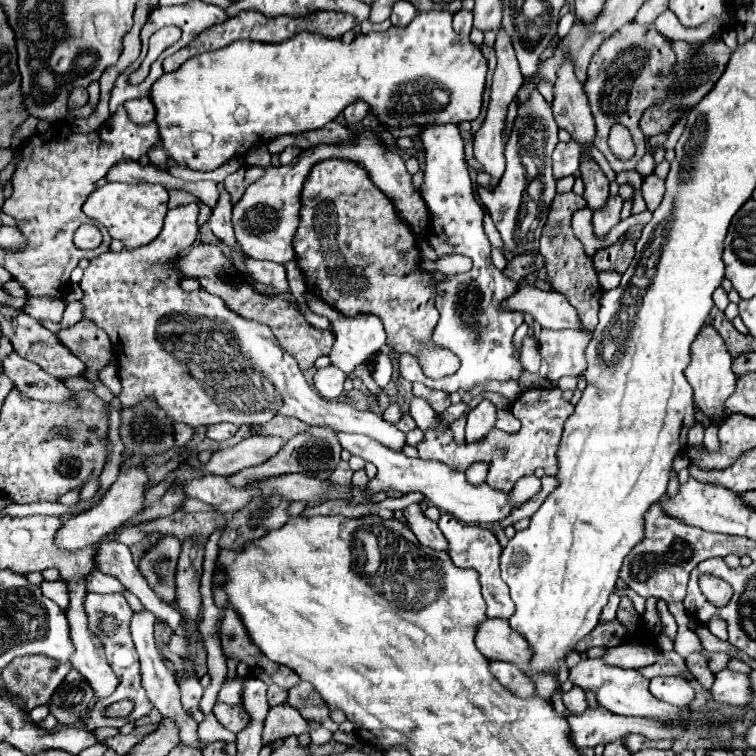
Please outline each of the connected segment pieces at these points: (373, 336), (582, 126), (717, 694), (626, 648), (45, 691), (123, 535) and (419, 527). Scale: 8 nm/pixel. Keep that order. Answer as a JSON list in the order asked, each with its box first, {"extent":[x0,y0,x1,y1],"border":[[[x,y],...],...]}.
[{"extent":[303,292,386,376],"border":[[[307,292],[303,297],[312,312],[330,320],[331,332],[334,332],[334,336],[336,336],[334,348],[332,348],[332,352],[330,352],[330,360],[332,360],[332,364],[338,366],[346,376],[350,376],[356,366],[360,366],[362,362],[366,362],[366,358],[376,356],[376,354],[382,350],[382,346],[386,344],[386,332],[384,332],[384,328],[382,328],[382,322],[380,322],[376,316],[362,314],[362,316],[358,316],[358,318],[346,318],[346,316],[342,315],[338,310],[328,306],[328,304],[325,304],[319,298],[316,298],[314,294]]]},{"extent":[552,62,596,156],"border":[[[564,62],[556,72],[552,110],[558,126],[568,130],[582,144],[582,154],[588,156],[586,144],[594,140],[596,128],[584,86],[578,82],[572,62]]]},{"extent":[710,670,752,706],"border":[[[732,670],[718,672],[710,694],[720,704],[732,704],[732,706],[750,704],[752,686],[750,686],[748,674],[738,674],[738,672],[732,672]]]},{"extent":[602,644,656,668],"border":[[[622,644],[616,648],[608,648],[602,656],[604,664],[618,666],[618,668],[642,668],[656,662],[656,650],[644,644]]]},{"extent":[4,656,70,710],"border":[[[22,656],[12,660],[4,672],[4,688],[8,694],[22,696],[26,708],[32,710],[36,706],[48,704],[50,696],[70,672],[70,662],[58,662],[48,656]]]},{"extent":[116,526,146,546],"border":[[[122,526],[122,528],[118,528],[116,530],[116,538],[118,538],[118,542],[122,542],[122,544],[126,544],[126,546],[132,546],[132,544],[138,544],[140,540],[144,540],[146,538],[146,532],[144,530],[140,530],[138,526],[134,526],[134,528],[126,528],[126,526]]]},{"extent":[402,504,448,552],"border":[[[410,504],[402,512],[410,522],[410,530],[416,534],[416,538],[418,538],[418,542],[422,546],[428,546],[428,548],[432,548],[436,552],[448,552],[448,542],[446,542],[444,534],[440,532],[438,524],[424,518],[418,504]]]}]

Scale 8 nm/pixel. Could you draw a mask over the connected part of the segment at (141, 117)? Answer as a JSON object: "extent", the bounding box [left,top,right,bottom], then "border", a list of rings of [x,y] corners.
{"extent":[124,96,156,124],"border":[[[146,96],[146,98],[138,98],[138,100],[130,100],[124,104],[124,108],[128,110],[128,116],[132,122],[136,124],[148,124],[156,118],[156,110],[154,110],[154,104],[152,100]]]}

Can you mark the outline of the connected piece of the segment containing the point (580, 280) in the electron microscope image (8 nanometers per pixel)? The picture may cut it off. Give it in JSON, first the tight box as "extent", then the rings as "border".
{"extent":[540,192,600,330],"border":[[[566,192],[566,194],[556,194],[556,198],[552,200],[550,212],[548,212],[548,220],[546,226],[542,230],[542,238],[540,238],[540,254],[546,258],[546,272],[548,272],[548,282],[560,290],[560,294],[564,294],[568,298],[568,302],[578,310],[578,316],[582,320],[582,324],[586,324],[586,328],[594,330],[598,324],[598,308],[600,308],[600,286],[596,280],[596,270],[592,260],[582,252],[582,242],[578,238],[574,238],[570,220],[572,214],[580,208],[586,208],[586,200],[582,196],[576,196],[574,192]]]}

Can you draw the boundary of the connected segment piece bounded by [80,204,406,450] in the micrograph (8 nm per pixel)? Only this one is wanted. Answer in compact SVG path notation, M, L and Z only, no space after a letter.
M198 204L168 210L162 232L146 248L106 252L90 260L90 266L84 270L84 278L80 282L84 290L82 304L86 306L84 316L94 320L110 336L122 382L122 394L118 396L122 406L134 408L138 402L154 398L158 408L162 408L172 422L182 422L192 428L218 422L232 422L236 426L266 424L274 418L274 414L282 414L300 418L308 426L326 426L332 430L366 434L392 450L402 450L406 444L404 434L396 430L396 426L384 422L378 414L370 410L360 412L348 402L330 402L318 396L318 392L306 382L296 360L278 348L278 340L274 340L270 328L234 316L234 312L230 312L214 294L204 290L184 292L180 288L184 276L174 264L198 236L196 218Z

